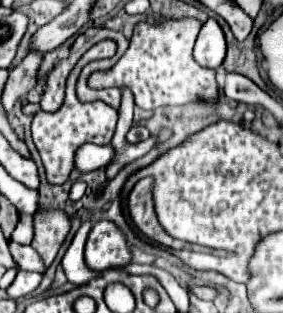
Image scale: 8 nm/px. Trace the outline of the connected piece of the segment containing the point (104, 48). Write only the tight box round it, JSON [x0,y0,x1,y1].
[78,39,116,63]

